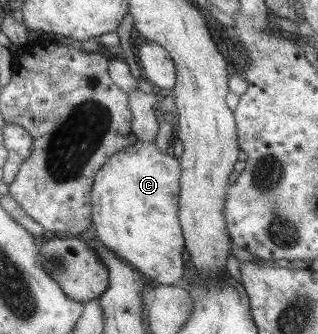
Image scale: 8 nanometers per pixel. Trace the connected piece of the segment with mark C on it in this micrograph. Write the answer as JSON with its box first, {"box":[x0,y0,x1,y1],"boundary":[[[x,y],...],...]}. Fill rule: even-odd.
{"box":[91,56,184,285],"boundary":[[[116,56],[107,63],[107,72],[111,80],[121,92],[128,97],[129,108],[132,114],[131,130],[135,140],[132,145],[114,152],[95,173],[91,189],[91,226],[97,238],[110,248],[118,257],[126,260],[136,268],[146,279],[155,279],[162,285],[176,285],[184,273],[182,264],[183,235],[179,224],[179,177],[181,167],[177,157],[169,153],[161,153],[156,147],[154,139],[158,131],[158,122],[155,118],[153,105],[158,98],[153,94],[142,93],[137,88],[138,82],[130,74],[124,59]]]}

